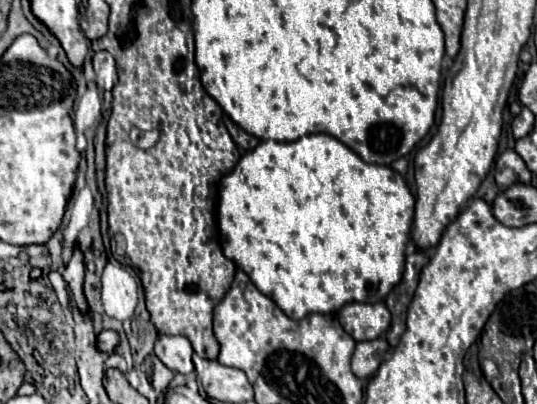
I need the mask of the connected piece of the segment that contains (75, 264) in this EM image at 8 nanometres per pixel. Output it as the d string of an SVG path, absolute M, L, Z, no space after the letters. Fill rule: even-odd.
M74 248L72 258L68 260L68 264L64 266L64 280L68 282L68 292L72 294L72 302L80 308L86 310L86 300L82 294L82 282L84 282L84 262L82 262L82 254L78 248Z

